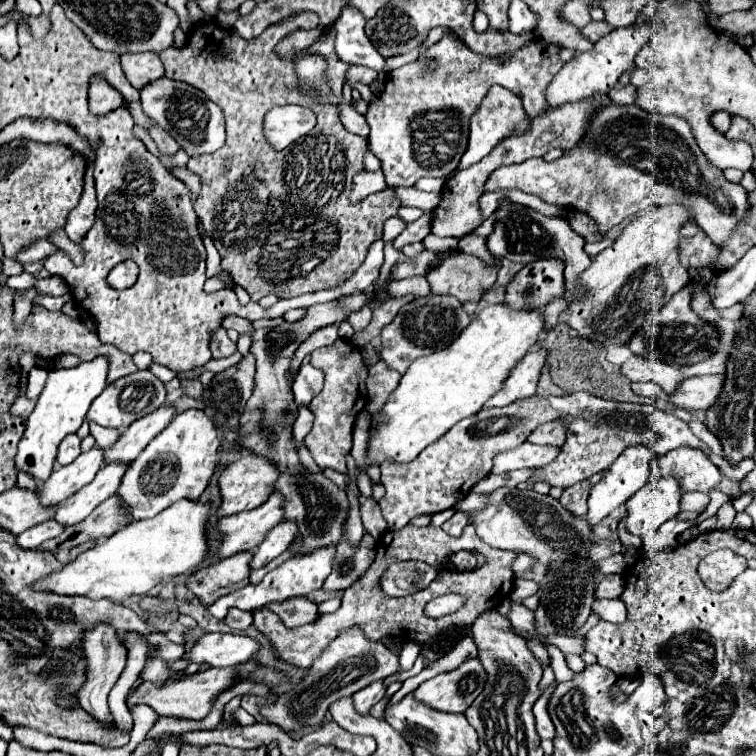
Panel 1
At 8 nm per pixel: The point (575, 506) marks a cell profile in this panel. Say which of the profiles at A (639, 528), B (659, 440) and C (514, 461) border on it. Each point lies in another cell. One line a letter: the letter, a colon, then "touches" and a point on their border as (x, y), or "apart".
A: apart
B: touches (584, 479)
C: apart

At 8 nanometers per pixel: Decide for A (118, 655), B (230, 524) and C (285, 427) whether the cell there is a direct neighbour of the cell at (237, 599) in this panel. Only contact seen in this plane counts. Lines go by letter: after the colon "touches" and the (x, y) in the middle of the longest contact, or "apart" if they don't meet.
A: apart
B: apart
C: touches (315, 551)

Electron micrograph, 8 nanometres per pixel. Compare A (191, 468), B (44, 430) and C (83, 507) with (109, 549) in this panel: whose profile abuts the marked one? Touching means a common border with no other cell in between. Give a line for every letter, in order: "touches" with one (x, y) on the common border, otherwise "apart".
A: touches (163, 509)
B: apart
C: apart

